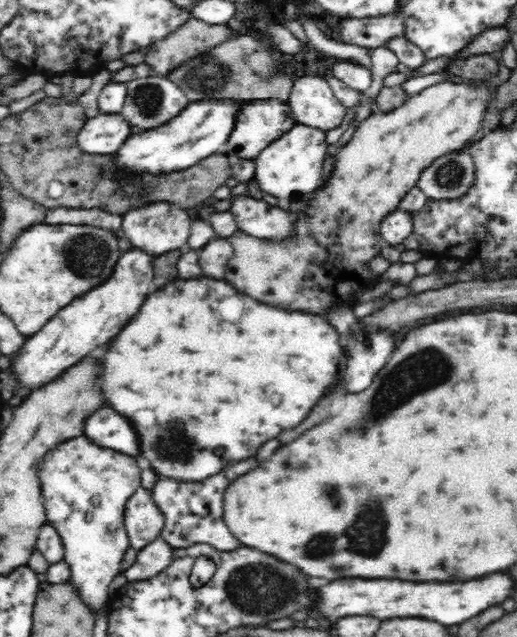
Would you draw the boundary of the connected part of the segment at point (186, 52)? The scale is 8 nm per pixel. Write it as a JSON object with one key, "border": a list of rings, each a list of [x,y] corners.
{"border":[[[194,16],[187,20],[178,30],[171,32],[166,38],[155,42],[147,49],[145,63],[152,68],[153,74],[166,76],[174,68],[185,63],[186,60],[205,53],[207,50],[218,46],[232,36],[232,30],[227,24],[208,24]]]}

